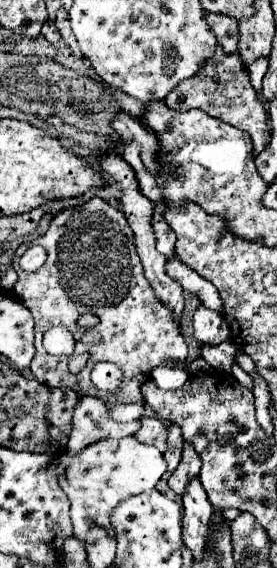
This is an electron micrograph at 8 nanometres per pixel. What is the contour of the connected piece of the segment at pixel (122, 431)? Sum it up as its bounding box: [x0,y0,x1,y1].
[68,398,140,454]

